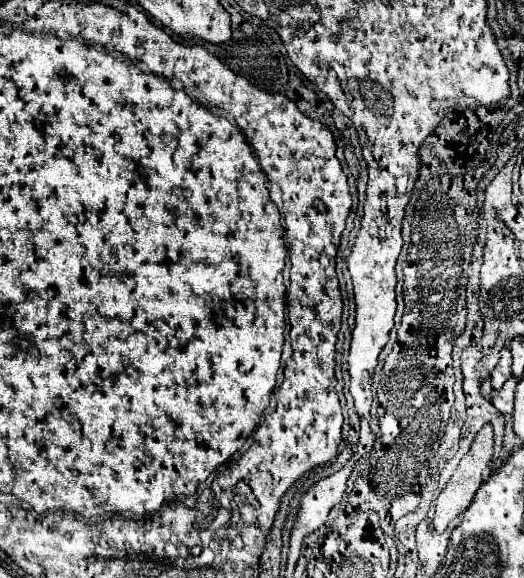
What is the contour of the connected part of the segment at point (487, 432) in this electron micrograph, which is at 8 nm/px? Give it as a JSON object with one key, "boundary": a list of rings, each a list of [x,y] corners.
{"boundary":[[[484,425],[484,427],[478,431],[478,435],[476,435],[476,439],[474,439],[474,443],[472,443],[472,447],[470,447],[470,451],[460,459],[460,463],[458,463],[456,471],[452,473],[450,481],[446,483],[446,487],[444,487],[444,489],[440,491],[440,495],[438,495],[438,499],[436,499],[436,513],[434,513],[434,525],[438,525],[440,529],[446,529],[448,523],[450,523],[452,519],[456,519],[456,517],[472,503],[474,493],[478,491],[478,487],[482,485],[482,481],[486,479],[486,475],[488,475],[488,471],[490,471],[488,467],[490,467],[492,447],[494,447],[492,425]]]}

